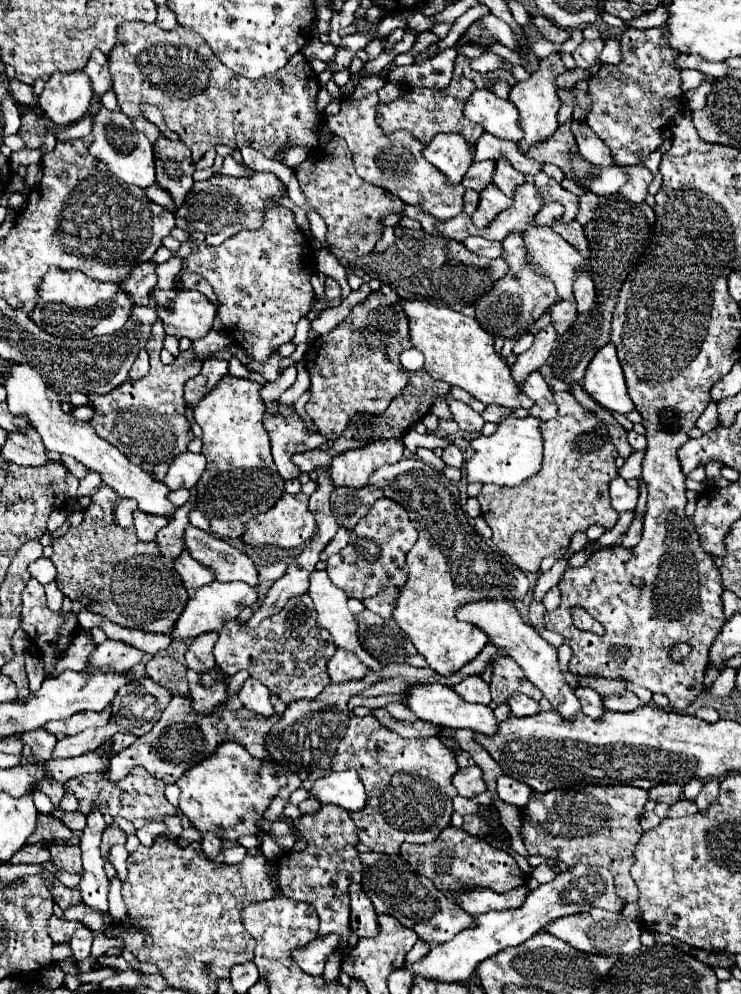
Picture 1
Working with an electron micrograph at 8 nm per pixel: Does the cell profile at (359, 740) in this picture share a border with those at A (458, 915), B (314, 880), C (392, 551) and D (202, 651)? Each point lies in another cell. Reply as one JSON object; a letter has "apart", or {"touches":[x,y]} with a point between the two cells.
{"A":{"touches":[379,852]},"B":{"touches":[356,831]},"C":"apart","D":"apart"}

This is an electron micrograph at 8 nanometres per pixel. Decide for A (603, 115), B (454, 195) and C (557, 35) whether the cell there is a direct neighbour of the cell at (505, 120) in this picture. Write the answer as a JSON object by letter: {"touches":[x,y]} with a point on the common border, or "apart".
{"A":"apart","B":"apart","C":"apart"}

